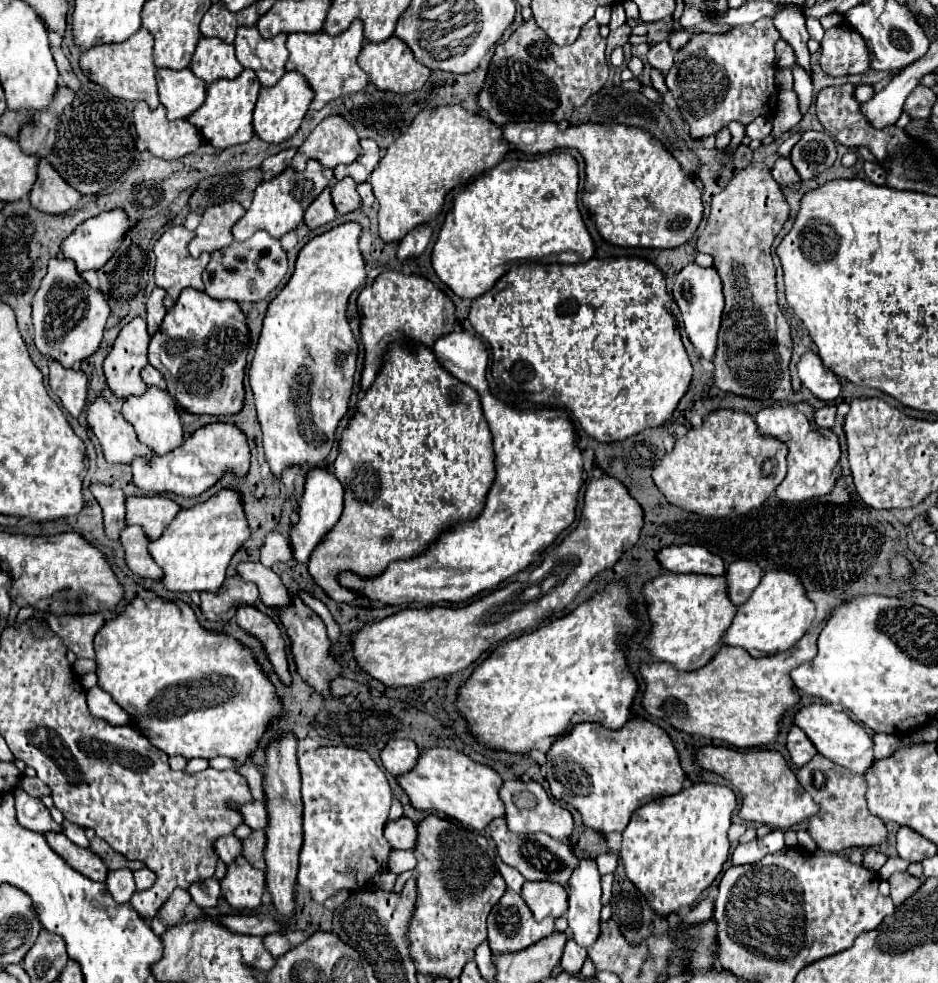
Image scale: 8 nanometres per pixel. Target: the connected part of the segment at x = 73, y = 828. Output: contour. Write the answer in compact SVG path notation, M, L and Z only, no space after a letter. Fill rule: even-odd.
M64 821L64 835L70 839L70 841L74 841L76 845L80 845L80 847L84 847L84 849L88 849L90 847L90 841L86 839L86 835L84 835L84 829L82 827L78 827L78 825L72 825L72 823L66 823Z

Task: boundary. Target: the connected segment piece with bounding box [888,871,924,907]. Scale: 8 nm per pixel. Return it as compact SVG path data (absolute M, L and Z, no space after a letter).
M896 873L896 875L892 875L890 879L888 879L888 883L890 883L890 887L892 887L892 893L890 893L890 897L892 897L892 903L898 907L898 905L902 905L908 897L912 897L920 887L922 887L922 879L916 879L916 877L912 877L910 873Z

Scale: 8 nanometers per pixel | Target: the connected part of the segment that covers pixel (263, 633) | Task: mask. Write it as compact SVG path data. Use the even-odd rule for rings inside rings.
M240 605L236 609L236 623L264 643L266 653L274 665L274 671L286 685L290 685L292 679L286 663L286 641L282 637L280 627L272 621L272 617L262 613L256 605Z

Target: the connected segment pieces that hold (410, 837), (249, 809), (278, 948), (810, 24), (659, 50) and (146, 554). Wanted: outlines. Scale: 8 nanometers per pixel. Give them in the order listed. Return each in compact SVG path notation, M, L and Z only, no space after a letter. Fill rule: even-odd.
M400 817L398 821L388 821L384 827L384 837L394 849L410 849L414 847L414 821L408 817Z
M260 801L246 803L246 807L242 807L242 815L244 815L244 823L248 827L266 831L266 827L268 827L268 811L266 811L264 803L260 803Z
M270 933L270 935L262 937L262 939L264 939L264 947L266 947L274 957L280 957L280 955L284 955L284 953L290 949L290 943L288 943L286 935L282 935L282 933Z
M806 18L805 24L806 24L807 31L810 35L810 38L818 42L821 42L821 40L823 39L825 30L821 26L819 20L814 18Z
M664 39L664 41L660 41L658 45L650 47L650 51L648 51L648 63L650 63L652 67L660 69L662 75L668 73L668 69L672 67L672 61L674 61L674 51L672 51L668 39Z
M138 525L126 527L126 531L122 531L120 541L126 551L126 563L136 575L148 577L148 579L162 579L162 569L154 563L150 551L148 551L150 539L146 537L142 527L138 527Z

